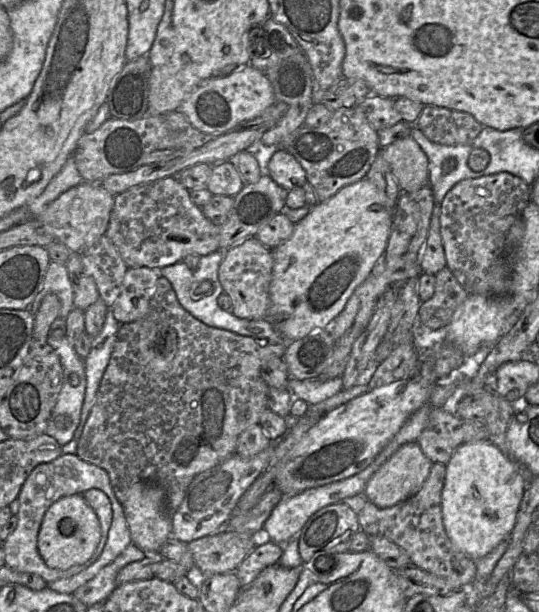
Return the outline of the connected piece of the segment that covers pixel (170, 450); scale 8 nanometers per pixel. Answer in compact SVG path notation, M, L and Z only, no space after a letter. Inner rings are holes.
M160 276L150 301L150 310L148 313L141 319L120 325L114 352L100 383L95 404L77 443L76 455L83 461L98 466L107 472L115 496L121 504L123 504L129 489L135 483L153 482L164 490L167 506L173 514L180 507L193 478L236 454L239 435L249 426L259 424L261 414L268 408L268 393L270 388L262 378L261 367L272 357L284 358L285 350L286 343L284 340L277 345L260 345L258 341L250 337L240 336L230 331L210 327L202 323L181 306L170 281ZM168 330L174 330L178 338L176 356L173 356L171 352L158 351L155 348L155 341L159 338L165 338Z

